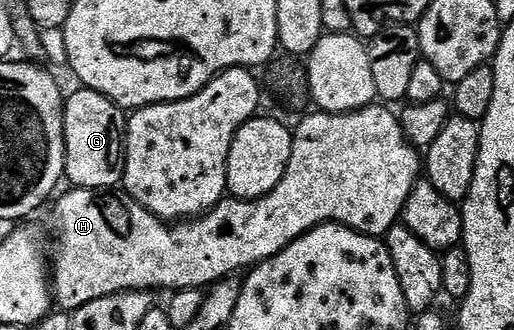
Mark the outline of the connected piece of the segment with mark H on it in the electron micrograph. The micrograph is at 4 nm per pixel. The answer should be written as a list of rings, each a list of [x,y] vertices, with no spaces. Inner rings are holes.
[[[374,102],[369,107],[360,108],[354,112],[314,111],[314,116],[307,117],[293,132],[291,162],[287,162],[287,170],[283,170],[283,178],[279,178],[279,186],[275,186],[275,190],[271,190],[266,196],[258,200],[226,198],[200,218],[173,223],[166,222],[148,212],[143,206],[139,206],[139,202],[132,200],[124,190],[70,187],[69,192],[63,193],[64,191],[62,191],[56,197],[56,200],[58,199],[57,205],[53,208],[53,232],[57,235],[57,253],[52,253],[51,256],[51,296],[56,307],[72,314],[78,308],[87,306],[87,302],[95,302],[99,298],[113,296],[116,292],[149,292],[154,290],[153,288],[205,290],[225,277],[240,273],[240,268],[249,270],[263,261],[269,260],[275,254],[282,252],[288,244],[295,242],[300,236],[307,234],[312,228],[317,228],[321,224],[341,224],[344,228],[354,228],[356,232],[361,232],[365,236],[384,237],[385,233],[391,230],[391,226],[400,221],[401,211],[407,202],[407,194],[411,194],[411,190],[419,183],[419,177],[423,172],[423,160],[418,149],[414,148],[409,139],[405,137],[405,131],[401,129],[398,113],[396,111],[388,112],[387,109],[380,108],[380,106],[385,107]]]

